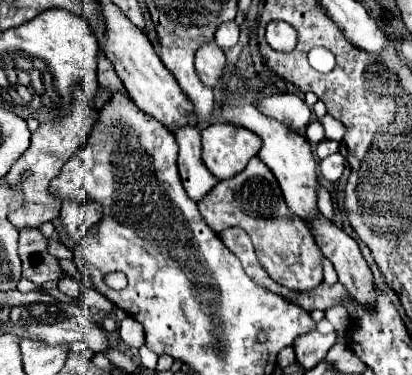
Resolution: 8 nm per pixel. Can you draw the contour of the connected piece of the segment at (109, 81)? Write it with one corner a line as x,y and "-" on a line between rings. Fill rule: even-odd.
101,50
101,54
99,54
99,84
103,86
103,88
107,88
109,92
115,92
115,90
125,90
123,88
123,82
117,78
117,74
115,74
115,70
113,70
113,66
111,66
111,62
105,58
105,54
103,54
103,50

